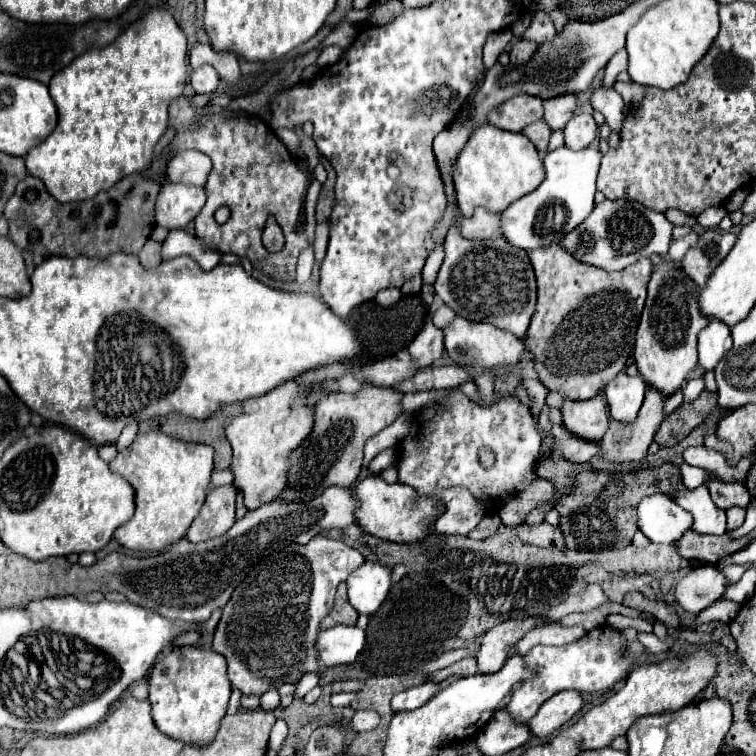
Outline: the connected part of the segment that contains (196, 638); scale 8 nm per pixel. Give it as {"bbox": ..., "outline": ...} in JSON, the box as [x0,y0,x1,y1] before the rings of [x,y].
{"bbox":[173,630,200,646],"outline":[[[193,630],[184,632],[177,636],[174,641],[173,645],[174,646],[198,646],[200,643],[200,633],[195,632]]]}

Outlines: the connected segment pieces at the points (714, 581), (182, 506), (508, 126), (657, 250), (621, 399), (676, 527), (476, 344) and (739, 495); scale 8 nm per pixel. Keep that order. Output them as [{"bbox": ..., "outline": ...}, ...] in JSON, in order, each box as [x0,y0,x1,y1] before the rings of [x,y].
[{"bbox":[675,566,731,614],"outline":[[[697,566],[683,576],[675,588],[675,598],[685,612],[699,614],[713,602],[717,602],[731,582],[715,566]]]},{"bbox":[109,432,213,552],"outline":[[[147,432],[139,434],[129,448],[121,450],[109,462],[109,468],[133,486],[137,506],[133,518],[115,530],[115,538],[131,550],[159,552],[183,538],[195,520],[213,472],[213,448],[181,442],[163,432]]]},{"bbox":[489,94,543,132],"outline":[[[519,94],[501,104],[495,112],[491,112],[489,124],[509,132],[521,132],[525,126],[541,118],[543,118],[543,100],[539,96]]]},{"bbox":[561,200,673,270],"outline":[[[605,200],[595,206],[585,222],[581,222],[575,230],[571,230],[561,246],[583,264],[597,266],[603,270],[623,270],[639,258],[649,258],[653,254],[663,256],[669,250],[673,224],[665,218],[665,214],[649,210],[637,202],[629,200]]]},{"bbox":[605,372,647,422],"outline":[[[625,372],[617,374],[605,386],[605,398],[613,420],[633,422],[645,396],[647,384],[641,376],[629,376]]]},{"bbox":[639,494,693,544],"outline":[[[653,494],[639,502],[639,530],[659,544],[677,542],[687,530],[691,530],[693,518],[683,510],[669,494]]]},{"bbox":[445,318,525,370],"outline":[[[455,318],[445,332],[445,350],[449,358],[459,366],[481,366],[485,370],[497,370],[497,368],[511,368],[521,362],[521,356],[525,354],[525,340],[513,336],[511,332],[505,332],[493,324],[485,322],[471,322],[465,318]]]},{"bbox":[709,481,751,510],"outline":[[[721,481],[709,482],[710,496],[715,505],[723,510],[733,506],[747,508],[751,495],[743,484],[724,483]]]}]

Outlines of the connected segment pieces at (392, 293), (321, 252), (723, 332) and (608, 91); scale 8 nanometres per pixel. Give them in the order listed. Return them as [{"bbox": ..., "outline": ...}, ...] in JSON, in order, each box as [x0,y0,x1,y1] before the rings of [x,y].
[{"bbox":[375,288,401,308],"outline":[[[385,288],[385,290],[381,290],[381,292],[375,296],[375,302],[377,302],[379,306],[383,306],[383,308],[389,308],[389,306],[393,306],[399,298],[401,298],[401,290],[399,290],[399,288]]]},{"bbox":[313,224,329,264],"outline":[[[317,224],[317,228],[315,228],[315,240],[313,240],[313,250],[315,250],[315,260],[319,264],[325,258],[327,242],[329,242],[329,226],[327,224]]]},{"bbox":[699,318,733,370],"outline":[[[713,318],[699,332],[699,364],[705,370],[713,370],[731,346],[733,346],[731,328],[725,322]]]},{"bbox":[591,84,627,132],"outline":[[[601,84],[595,86],[591,92],[591,106],[593,106],[593,110],[597,110],[605,116],[605,120],[613,132],[621,130],[627,106],[625,106],[621,94],[617,94],[613,86],[611,88],[605,88]]]}]

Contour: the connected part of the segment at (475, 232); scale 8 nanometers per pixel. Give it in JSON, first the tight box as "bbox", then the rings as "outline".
{"bbox":[459,208,501,240],"outline":[[[477,208],[471,218],[459,220],[461,232],[465,238],[471,240],[489,240],[489,238],[501,238],[501,214],[493,214],[485,208]]]}

